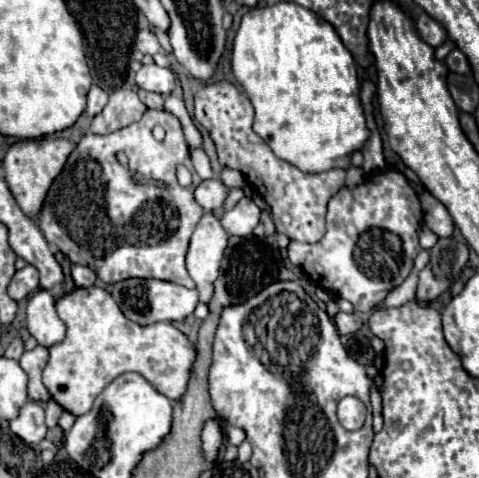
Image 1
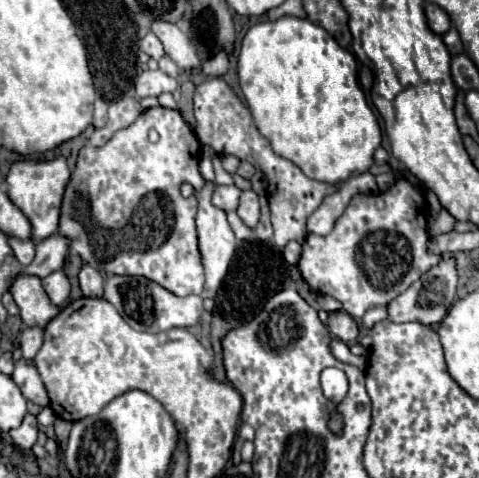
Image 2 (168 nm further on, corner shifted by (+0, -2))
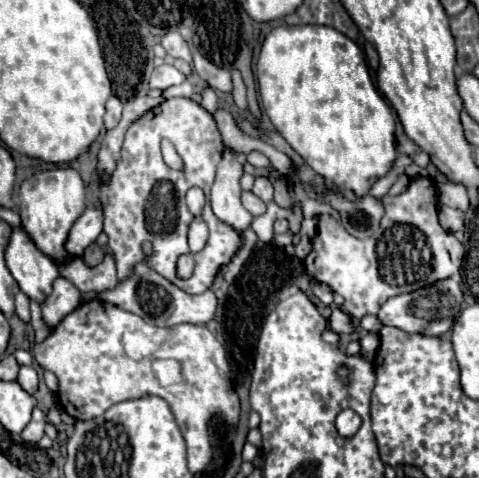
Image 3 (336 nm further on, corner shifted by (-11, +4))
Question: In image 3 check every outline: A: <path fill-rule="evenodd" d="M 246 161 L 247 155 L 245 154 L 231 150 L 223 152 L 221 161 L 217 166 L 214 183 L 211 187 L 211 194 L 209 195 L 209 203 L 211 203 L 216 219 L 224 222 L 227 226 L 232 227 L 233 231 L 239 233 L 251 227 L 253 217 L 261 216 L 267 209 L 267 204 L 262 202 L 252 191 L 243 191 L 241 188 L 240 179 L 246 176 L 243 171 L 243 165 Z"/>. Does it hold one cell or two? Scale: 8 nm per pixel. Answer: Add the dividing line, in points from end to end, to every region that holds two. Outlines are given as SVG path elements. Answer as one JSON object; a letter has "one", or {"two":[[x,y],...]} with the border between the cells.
{"A":{"two":[[243,191],[240,194],[241,204],[252,217]]}}

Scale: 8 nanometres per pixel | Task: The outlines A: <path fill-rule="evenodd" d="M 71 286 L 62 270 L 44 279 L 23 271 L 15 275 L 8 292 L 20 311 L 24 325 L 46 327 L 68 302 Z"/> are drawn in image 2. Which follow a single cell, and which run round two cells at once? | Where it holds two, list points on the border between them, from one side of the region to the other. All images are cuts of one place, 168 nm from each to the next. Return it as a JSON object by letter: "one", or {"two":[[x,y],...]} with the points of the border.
{"A":{"two":[[42,279],[41,285],[48,299],[60,308]]}}

